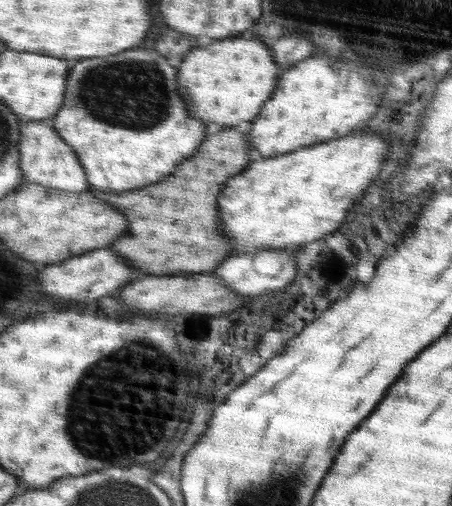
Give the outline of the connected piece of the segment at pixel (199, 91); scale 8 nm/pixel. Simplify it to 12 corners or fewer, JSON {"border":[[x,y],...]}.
{"border":[[257,38],[187,54],[179,95],[207,126],[247,126],[277,88]]}

